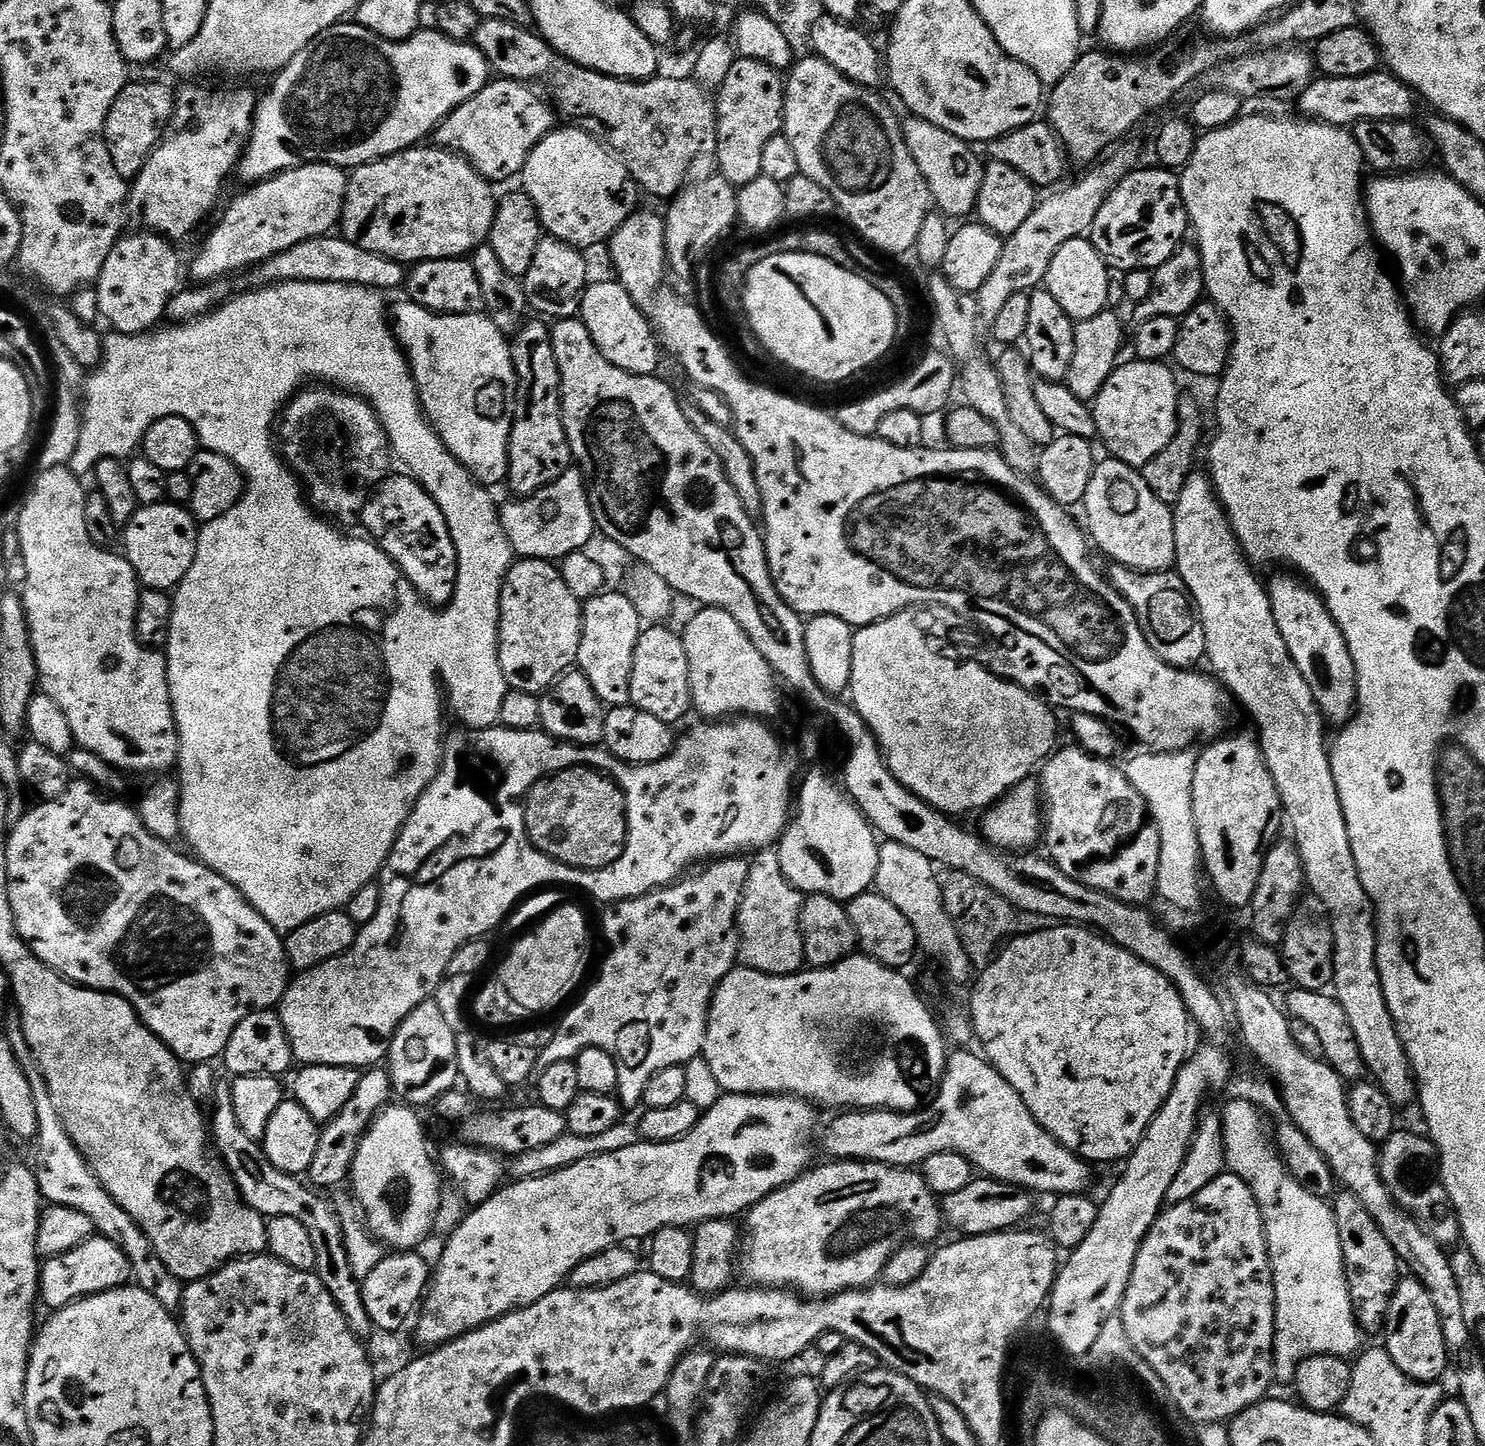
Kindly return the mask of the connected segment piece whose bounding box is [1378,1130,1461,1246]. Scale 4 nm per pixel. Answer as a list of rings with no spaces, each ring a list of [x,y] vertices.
[[[1397,1130],[1379,1149],[1378,1159],[1382,1182],[1390,1194],[1441,1246],[1449,1246],[1461,1239],[1460,1220],[1456,1217],[1450,1194],[1440,1179],[1440,1153],[1427,1135]]]

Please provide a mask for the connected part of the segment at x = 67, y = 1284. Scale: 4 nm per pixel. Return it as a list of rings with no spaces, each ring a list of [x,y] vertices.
[[[94,1234],[69,1252],[61,1256],[49,1256],[41,1263],[38,1300],[43,1307],[45,1304],[48,1310],[65,1308],[67,1304],[73,1304],[75,1300],[82,1300],[85,1296],[125,1287],[132,1279],[132,1267],[126,1254],[122,1254],[122,1250],[114,1246],[114,1242]]]

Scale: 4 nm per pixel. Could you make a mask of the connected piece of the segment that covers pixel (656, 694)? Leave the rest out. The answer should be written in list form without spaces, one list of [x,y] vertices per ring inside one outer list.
[[[648,626],[641,631],[638,646],[634,646],[634,666],[628,679],[628,698],[631,707],[646,710],[646,714],[654,714],[654,718],[662,718],[662,722],[676,726],[690,712],[690,666],[683,639],[664,627],[668,626]]]

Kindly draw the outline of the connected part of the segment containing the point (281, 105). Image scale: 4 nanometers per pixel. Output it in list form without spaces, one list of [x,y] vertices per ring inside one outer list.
[[[341,22],[330,26],[318,38],[314,38],[290,62],[275,73],[272,85],[268,88],[265,96],[259,97],[255,113],[252,118],[252,133],[248,135],[248,143],[244,146],[244,152],[240,155],[238,165],[238,176],[248,180],[244,182],[259,182],[268,179],[269,176],[277,176],[287,168],[300,168],[303,164],[333,164],[336,168],[345,170],[355,170],[364,164],[369,164],[372,160],[381,160],[387,156],[393,156],[399,152],[404,152],[407,148],[417,147],[421,142],[435,131],[437,125],[450,115],[455,108],[462,106],[478,90],[485,88],[490,83],[490,67],[487,58],[472,42],[462,40],[451,40],[449,36],[443,36],[441,32],[435,30],[418,30],[408,40],[387,40],[370,30],[366,30],[355,22]]]

